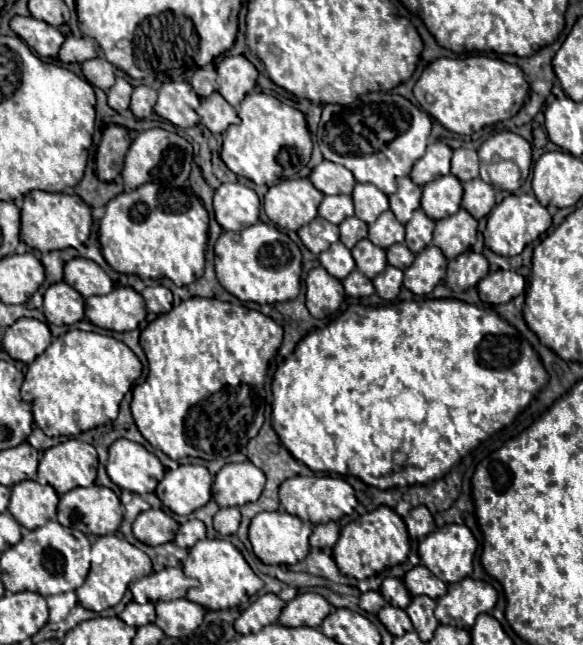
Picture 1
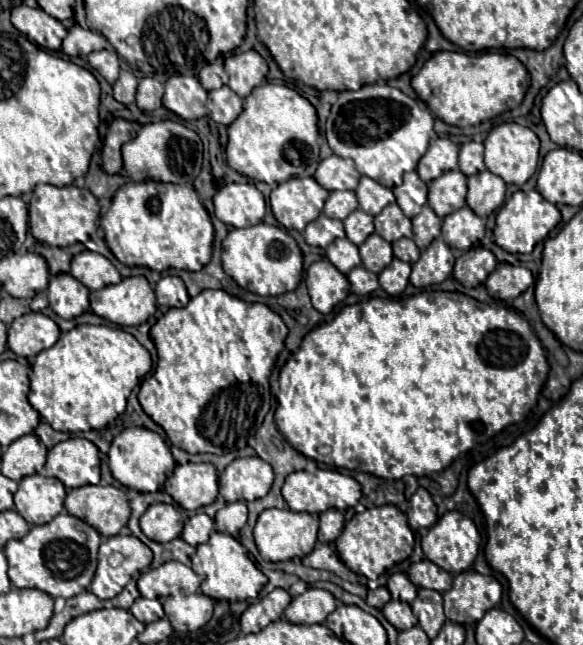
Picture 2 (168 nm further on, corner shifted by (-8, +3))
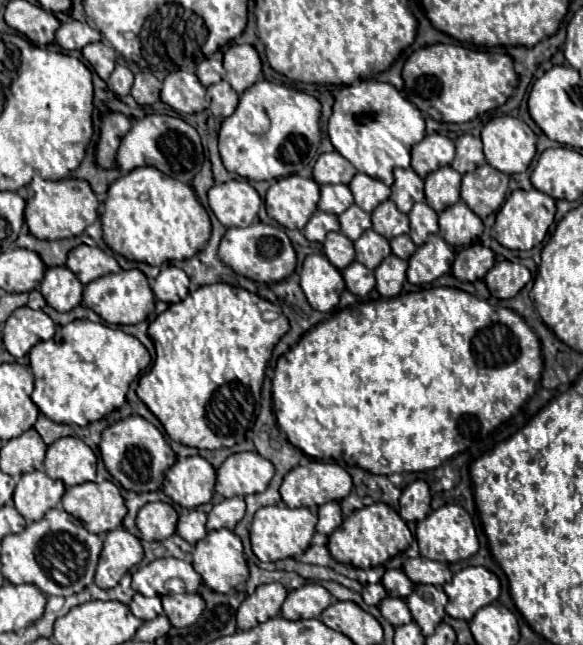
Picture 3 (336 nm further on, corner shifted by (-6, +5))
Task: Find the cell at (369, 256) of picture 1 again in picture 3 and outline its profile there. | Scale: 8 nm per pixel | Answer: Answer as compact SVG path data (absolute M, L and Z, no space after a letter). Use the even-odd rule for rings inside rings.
M366 230L354 242L354 248L356 248L356 260L362 262L370 270L374 270L386 256L392 254L390 242L386 238L382 238L380 234L376 234L374 230Z

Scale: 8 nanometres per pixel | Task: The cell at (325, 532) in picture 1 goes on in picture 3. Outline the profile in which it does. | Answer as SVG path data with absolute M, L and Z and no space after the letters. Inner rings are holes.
M328 502L322 504L318 508L318 524L316 524L316 532L320 534L332 534L338 526L342 524L342 510L338 502Z

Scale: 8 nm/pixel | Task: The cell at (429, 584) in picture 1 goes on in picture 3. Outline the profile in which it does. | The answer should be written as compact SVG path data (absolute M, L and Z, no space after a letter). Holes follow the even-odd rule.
M424 556L408 558L408 560L404 562L404 572L406 572L406 576L408 576L414 584L442 586L442 584L450 582L450 578L452 578L452 572L450 572L448 564L436 562L436 560L428 560L428 558L424 558Z

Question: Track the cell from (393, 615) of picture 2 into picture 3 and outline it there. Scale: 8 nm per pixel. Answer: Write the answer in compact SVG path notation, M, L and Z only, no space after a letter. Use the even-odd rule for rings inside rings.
M384 598L380 602L380 612L392 626L402 626L412 620L412 614L404 598Z

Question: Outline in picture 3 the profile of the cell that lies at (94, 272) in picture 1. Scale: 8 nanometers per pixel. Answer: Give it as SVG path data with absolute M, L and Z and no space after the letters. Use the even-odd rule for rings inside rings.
M80 244L78 248L74 248L68 254L66 266L78 276L78 280L82 284L90 284L106 274L114 274L120 270L114 256L108 256L100 248L96 248L96 246L92 248L86 244Z

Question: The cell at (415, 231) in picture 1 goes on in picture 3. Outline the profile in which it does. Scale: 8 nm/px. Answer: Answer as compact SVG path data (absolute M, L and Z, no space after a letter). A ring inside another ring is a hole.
M424 202L414 204L408 214L410 218L410 238L416 246L424 244L430 234L438 234L438 214Z

